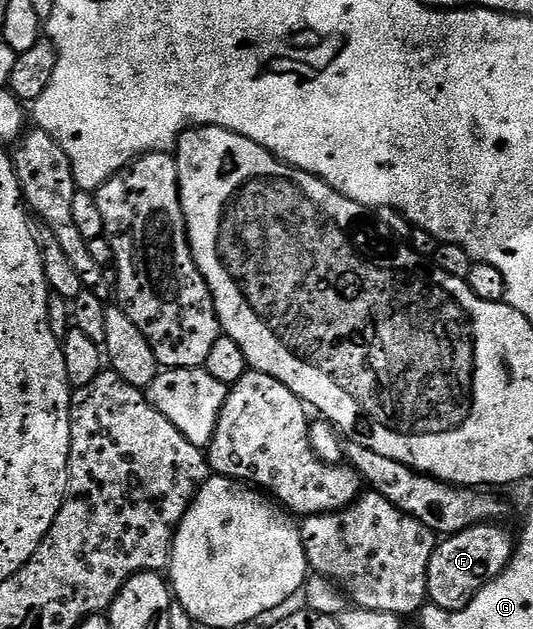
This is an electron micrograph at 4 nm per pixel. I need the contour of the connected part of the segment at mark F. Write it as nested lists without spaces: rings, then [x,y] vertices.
[[[486,523],[483,525],[472,525],[463,531],[446,536],[438,544],[437,550],[431,555],[431,563],[427,571],[428,600],[454,613],[456,609],[466,609],[471,599],[483,586],[491,583],[497,576],[509,566],[509,561],[515,552],[515,537],[504,529],[501,523]]]

